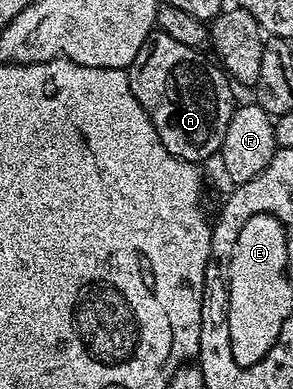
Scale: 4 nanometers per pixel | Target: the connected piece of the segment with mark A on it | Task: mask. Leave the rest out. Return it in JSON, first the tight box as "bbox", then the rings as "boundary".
{"bbox":[127,31,237,163],"boundary":[[[153,31],[141,43],[137,59],[127,69],[129,87],[137,103],[145,107],[161,143],[165,143],[165,151],[177,159],[196,163],[204,163],[220,152],[231,114],[237,106],[227,74],[201,54],[198,48]]]}

